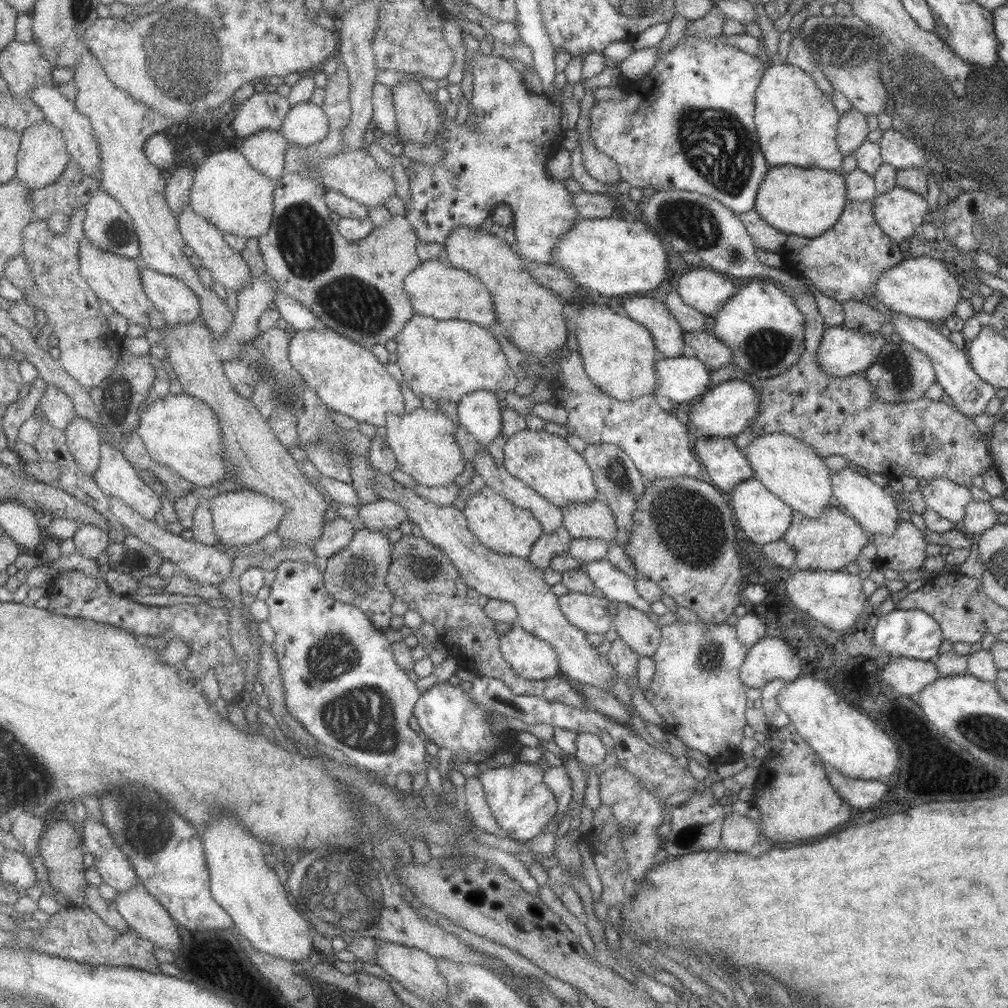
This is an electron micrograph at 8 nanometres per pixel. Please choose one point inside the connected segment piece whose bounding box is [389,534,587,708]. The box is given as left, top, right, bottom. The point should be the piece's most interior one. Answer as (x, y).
(423, 574)

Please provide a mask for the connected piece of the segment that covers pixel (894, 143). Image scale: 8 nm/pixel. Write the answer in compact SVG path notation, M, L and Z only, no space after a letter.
M894 128L883 132L879 145L883 162L894 168L926 168L926 151Z

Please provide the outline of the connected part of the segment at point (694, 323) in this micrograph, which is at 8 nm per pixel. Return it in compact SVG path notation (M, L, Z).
M672 289L671 292L668 292L665 301L662 302L671 310L676 321L685 332L710 332L710 319L695 308L688 306L677 290Z

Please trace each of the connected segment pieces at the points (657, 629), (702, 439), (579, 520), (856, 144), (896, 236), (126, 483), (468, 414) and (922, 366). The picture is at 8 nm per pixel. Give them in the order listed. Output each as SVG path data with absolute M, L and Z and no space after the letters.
M624 602L617 603L616 609L618 614L613 616L612 628L639 655L653 657L661 643L661 626Z
M698 436L693 452L703 466L704 476L722 492L731 493L738 484L755 475L733 438Z
M602 499L567 504L565 526L575 539L604 539L611 543L618 528L612 509Z
M852 107L848 112L840 115L838 123L837 143L843 156L850 155L858 150L862 143L867 140L868 122L867 115Z
M896 185L888 192L877 195L873 199L874 216L878 226L882 228L894 242L900 244L907 238L913 237L918 232L919 226L924 222L924 216L928 214L928 202L924 195L912 192L907 188Z
M103 441L102 466L94 474L102 490L112 497L124 499L146 518L154 520L162 512L162 495L156 492L136 470L121 448Z
M480 390L458 405L459 422L470 429L487 447L504 432L504 419L497 392Z
M892 340L886 342L880 355L878 355L878 361L872 364L864 373L866 380L874 388L874 396L882 404L898 404L919 400L924 397L924 393L937 380L932 360L922 350L914 348L912 344L908 344L904 340L900 344L895 344Z

